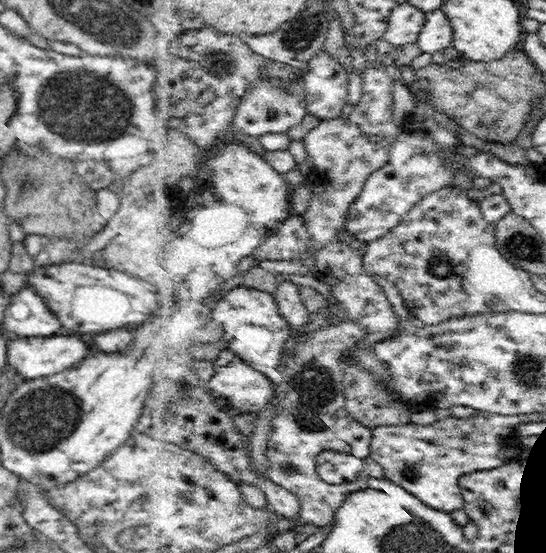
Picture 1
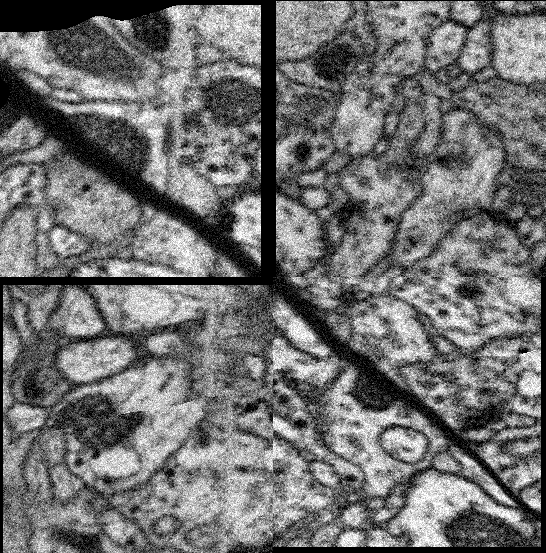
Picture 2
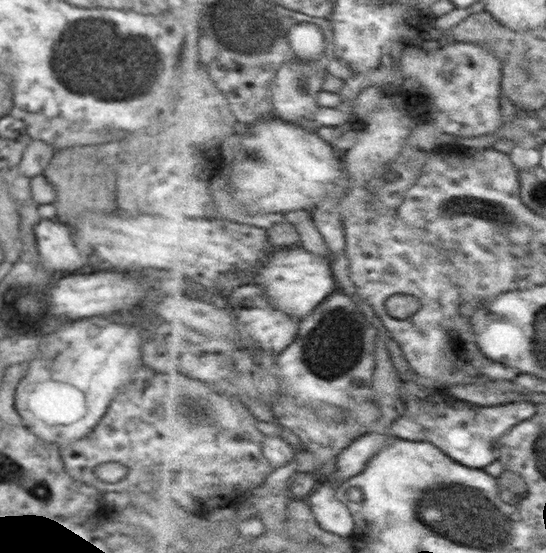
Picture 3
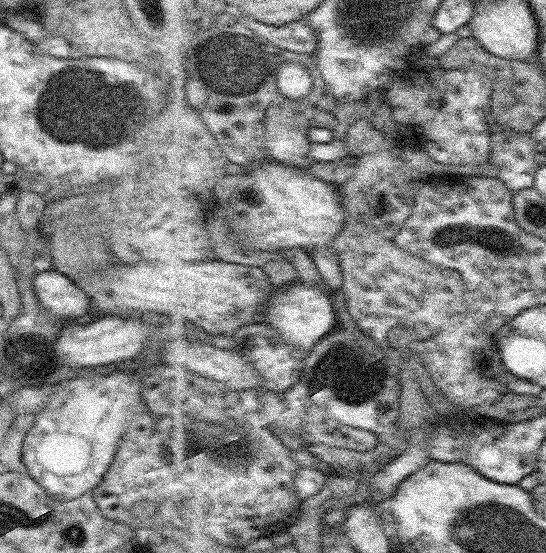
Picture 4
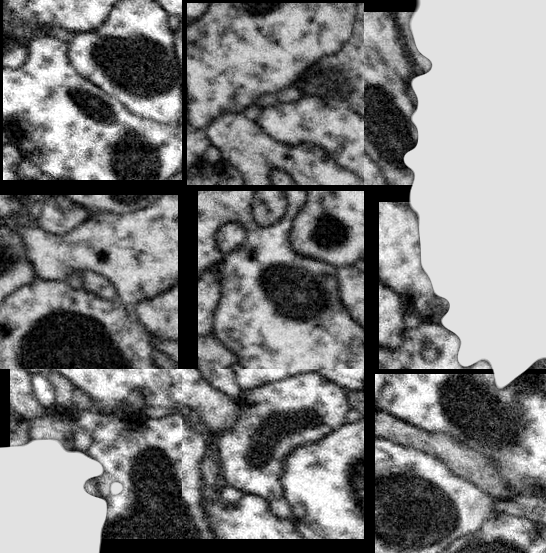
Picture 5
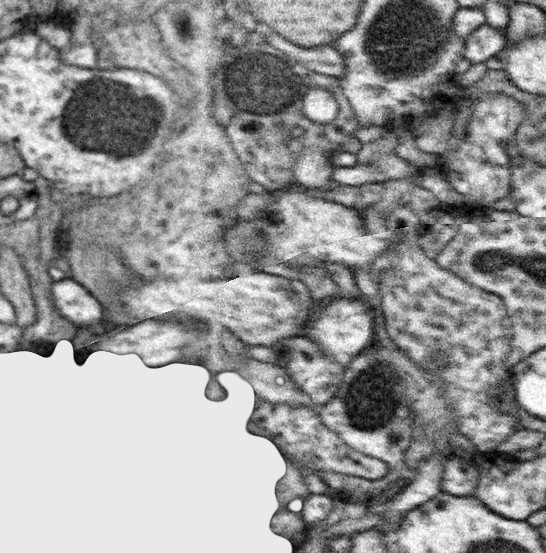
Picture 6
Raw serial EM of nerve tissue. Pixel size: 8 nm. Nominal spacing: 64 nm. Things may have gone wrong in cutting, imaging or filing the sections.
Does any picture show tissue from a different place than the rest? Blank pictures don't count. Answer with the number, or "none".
5

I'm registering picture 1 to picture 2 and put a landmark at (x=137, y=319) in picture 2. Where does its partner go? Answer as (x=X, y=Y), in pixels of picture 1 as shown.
(x=93, y=318)

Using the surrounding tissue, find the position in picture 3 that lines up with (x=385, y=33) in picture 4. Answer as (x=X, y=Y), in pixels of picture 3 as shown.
(x=401, y=2)

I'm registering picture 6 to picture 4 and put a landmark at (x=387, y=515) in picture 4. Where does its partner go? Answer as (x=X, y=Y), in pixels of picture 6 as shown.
(x=393, y=544)

